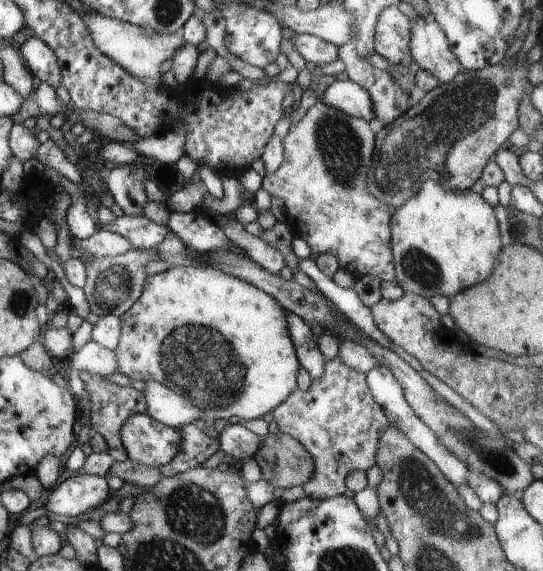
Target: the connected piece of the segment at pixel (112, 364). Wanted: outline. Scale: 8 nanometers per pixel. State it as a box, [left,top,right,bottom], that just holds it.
[64,339,117,401]

